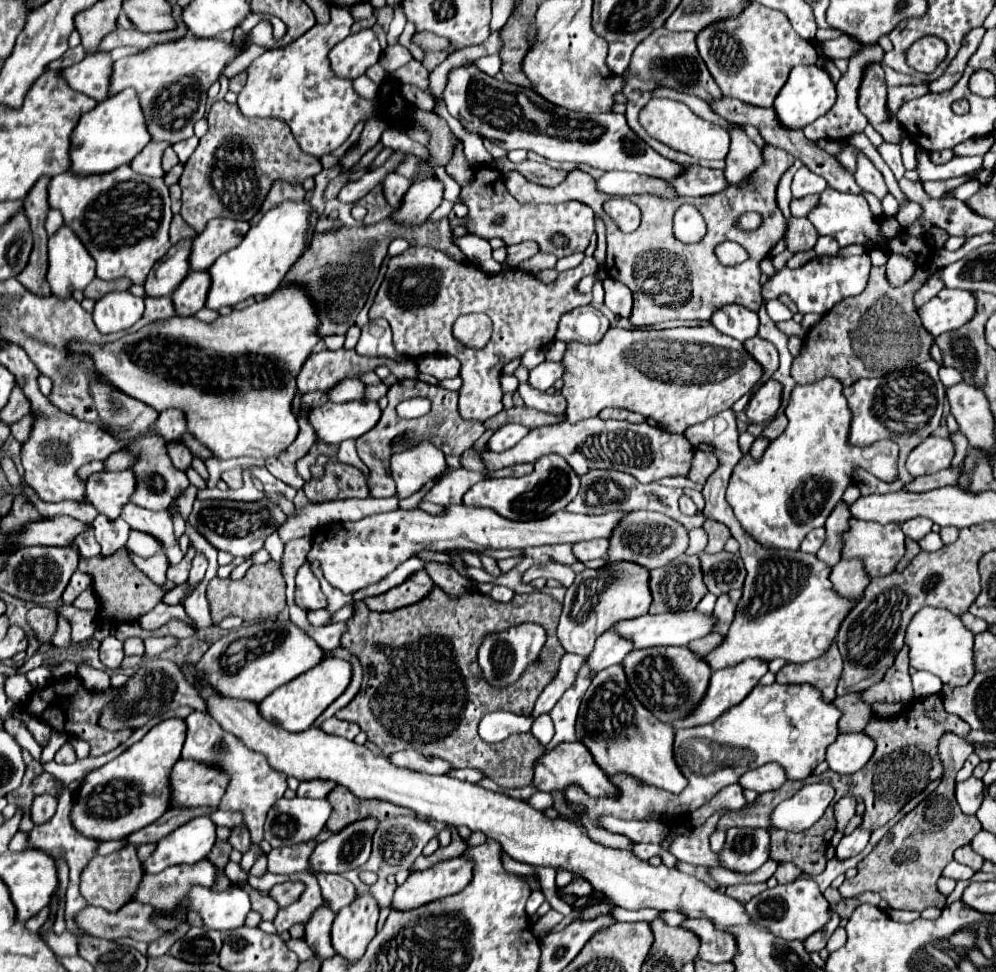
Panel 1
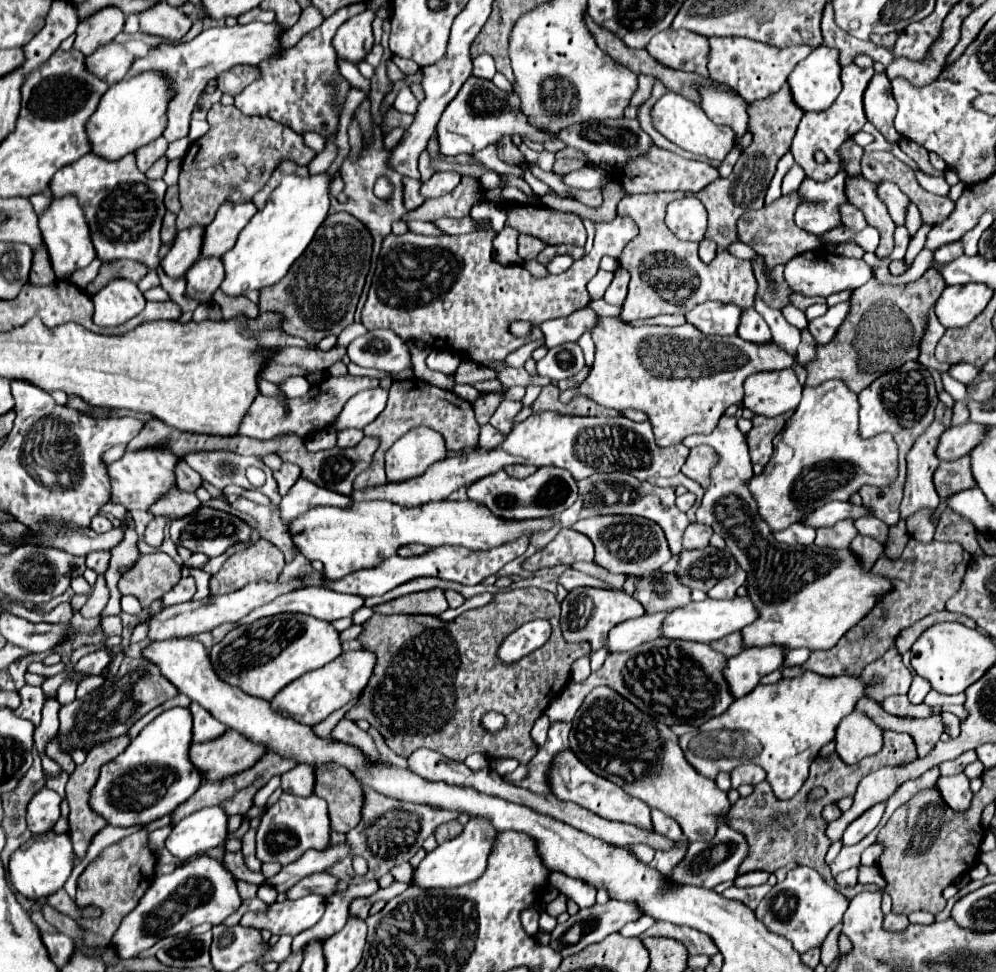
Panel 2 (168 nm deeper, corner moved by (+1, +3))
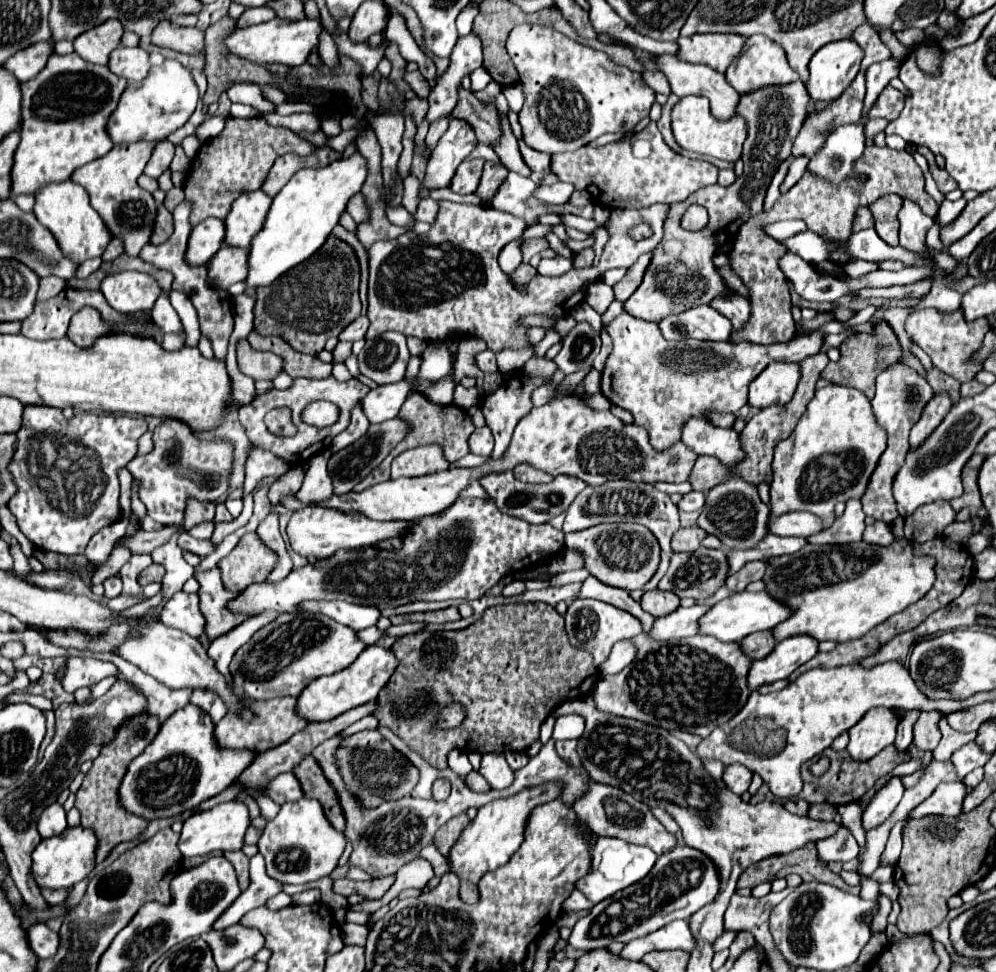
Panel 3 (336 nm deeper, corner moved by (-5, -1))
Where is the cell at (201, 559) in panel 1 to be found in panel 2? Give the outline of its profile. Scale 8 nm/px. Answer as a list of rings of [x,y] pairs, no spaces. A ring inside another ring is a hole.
[[[182,578],[170,592],[166,592],[162,598],[160,598],[160,602],[162,602],[162,606],[174,606],[174,604],[182,604],[182,602],[188,602],[188,600],[192,600],[192,596],[194,596],[194,592],[196,592],[196,584],[194,584],[194,578]]]

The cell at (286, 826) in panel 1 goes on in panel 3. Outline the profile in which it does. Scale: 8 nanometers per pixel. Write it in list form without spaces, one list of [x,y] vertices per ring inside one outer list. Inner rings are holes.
[[[310,798],[286,802],[278,816],[266,824],[258,842],[260,854],[266,860],[266,872],[284,884],[306,884],[328,876],[338,866],[344,846],[344,834],[328,822],[322,804]]]

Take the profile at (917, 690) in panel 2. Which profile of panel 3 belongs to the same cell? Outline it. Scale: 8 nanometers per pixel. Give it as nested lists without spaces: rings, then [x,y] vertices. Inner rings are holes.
[[[908,710],[906,716],[900,720],[898,724],[898,738],[896,738],[896,746],[898,748],[908,748],[912,742],[912,726],[916,724],[918,716],[922,710]]]

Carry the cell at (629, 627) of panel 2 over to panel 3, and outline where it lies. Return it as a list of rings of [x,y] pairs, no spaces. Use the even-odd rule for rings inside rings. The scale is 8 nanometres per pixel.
[[[696,604],[690,608],[678,608],[672,614],[656,618],[648,638],[650,640],[672,640],[672,638],[688,638],[698,634],[696,622],[708,610],[706,604]]]

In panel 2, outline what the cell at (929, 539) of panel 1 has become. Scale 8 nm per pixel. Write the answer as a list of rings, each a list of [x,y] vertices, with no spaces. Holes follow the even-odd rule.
[[[918,510],[906,520],[908,534],[920,542],[932,542],[934,536],[934,510]]]

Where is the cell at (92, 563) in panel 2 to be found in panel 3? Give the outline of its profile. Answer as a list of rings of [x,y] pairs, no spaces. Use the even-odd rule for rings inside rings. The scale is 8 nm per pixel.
[[[110,576],[110,578],[106,578],[104,580],[104,596],[106,598],[114,598],[114,596],[118,596],[120,592],[122,592],[122,580],[120,580],[120,576]]]

